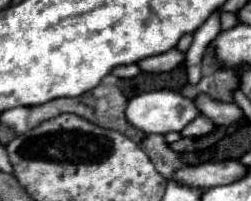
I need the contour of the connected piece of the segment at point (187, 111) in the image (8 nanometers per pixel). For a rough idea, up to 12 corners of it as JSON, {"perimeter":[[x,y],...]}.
{"perimeter":[[164,89],[132,97],[124,115],[144,133],[182,131],[202,113]]}

